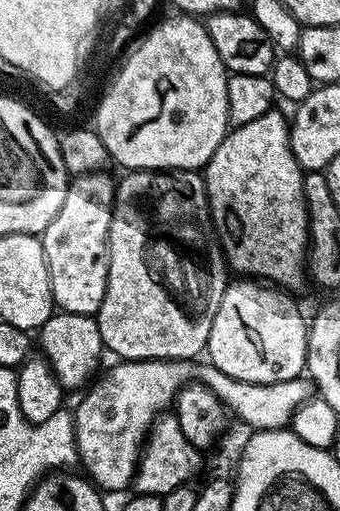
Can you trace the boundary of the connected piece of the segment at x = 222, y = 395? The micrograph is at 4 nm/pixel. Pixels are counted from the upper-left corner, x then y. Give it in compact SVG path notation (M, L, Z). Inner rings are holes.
M121 360L116 364L118 366L111 367L103 376L101 374L81 394L86 393L73 414L80 469L85 469L82 471L89 481L102 491L121 490L136 479L141 447L149 437L154 422L162 412L174 405L177 393L194 379L209 386L211 392L227 407L228 413L242 418L247 425L253 426L249 428L254 431L288 427L292 423L293 413L315 394L312 381L305 376L279 380L275 384L255 384L235 380L211 364L196 366L198 363L193 360Z

